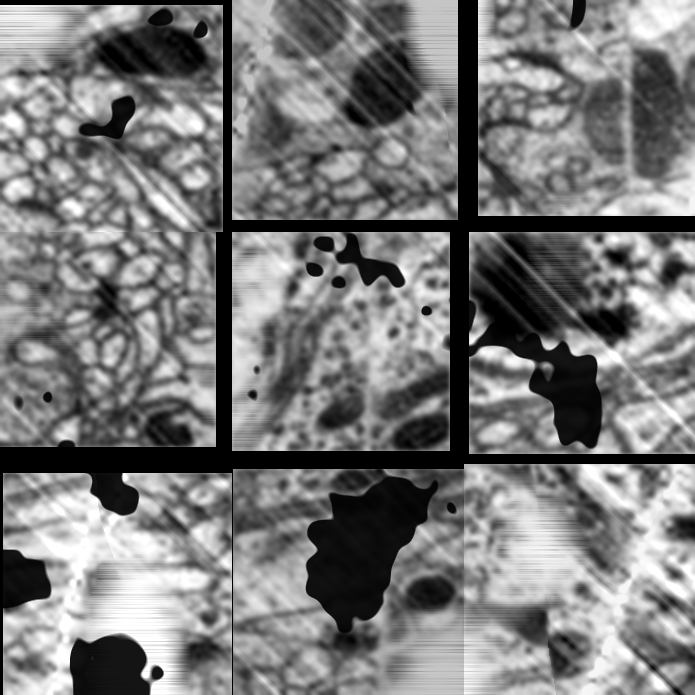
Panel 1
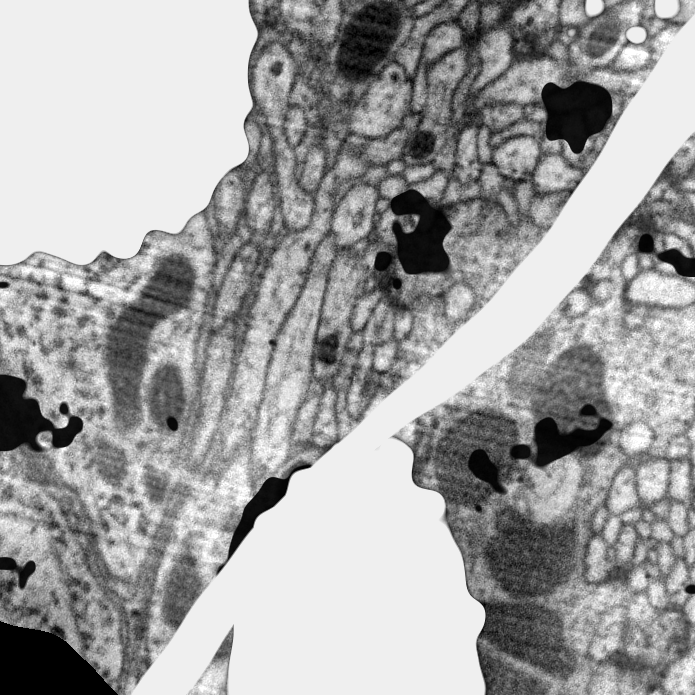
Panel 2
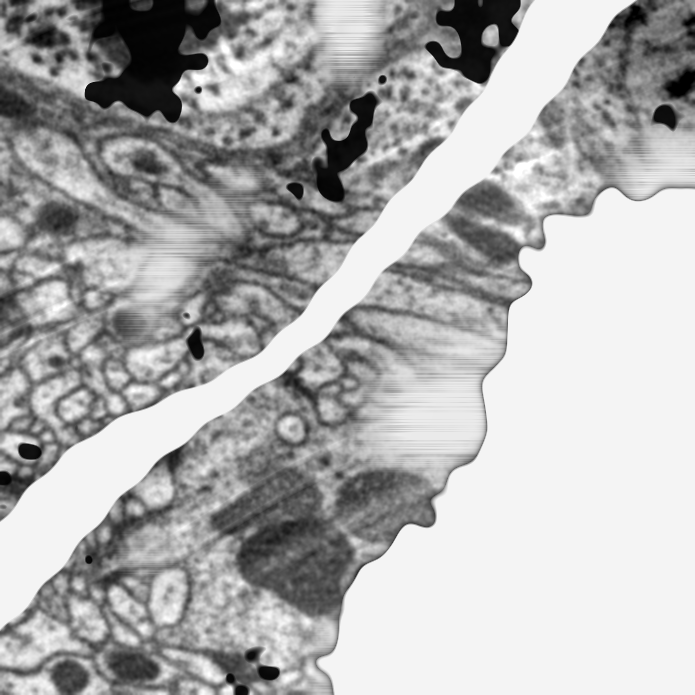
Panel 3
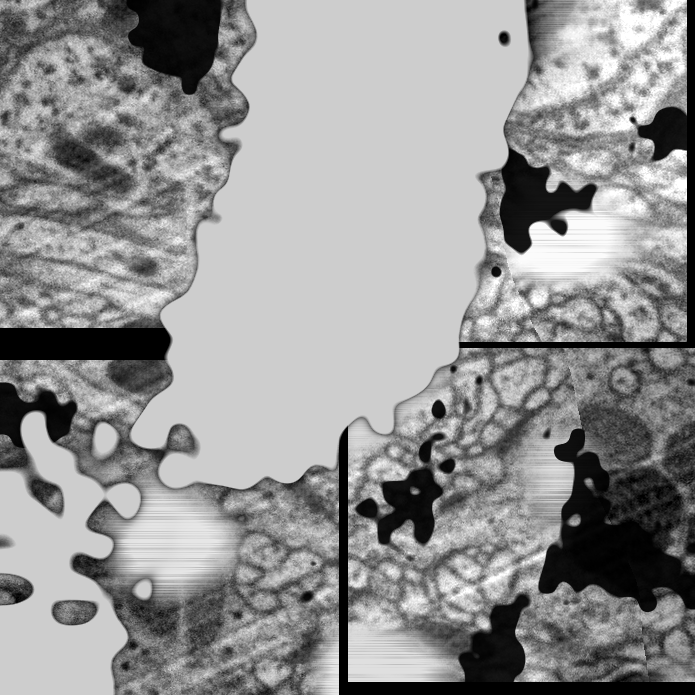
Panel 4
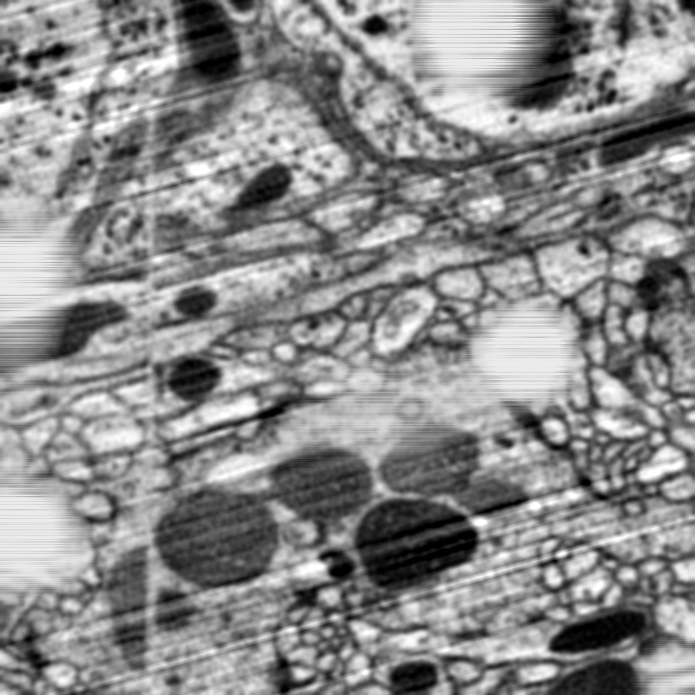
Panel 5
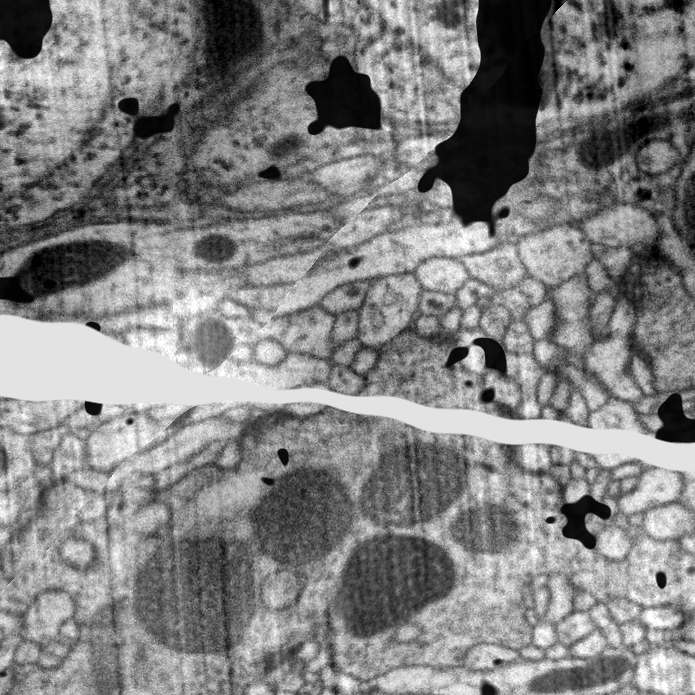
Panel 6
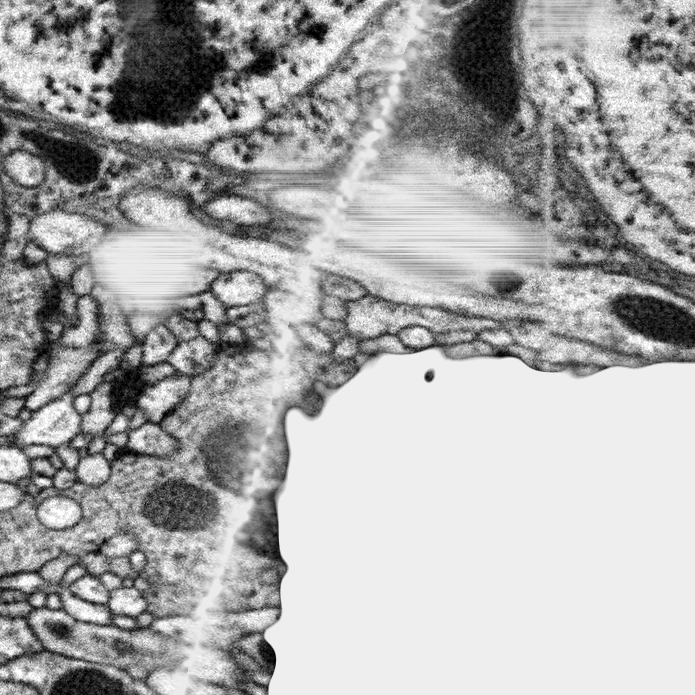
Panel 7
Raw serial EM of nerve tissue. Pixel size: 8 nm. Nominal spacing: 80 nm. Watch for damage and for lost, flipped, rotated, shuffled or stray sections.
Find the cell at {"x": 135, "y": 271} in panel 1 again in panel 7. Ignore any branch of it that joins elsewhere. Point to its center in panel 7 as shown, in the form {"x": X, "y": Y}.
{"x": 3, "y": 464}

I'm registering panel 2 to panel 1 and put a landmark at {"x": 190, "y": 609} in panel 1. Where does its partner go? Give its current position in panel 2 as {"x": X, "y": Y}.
{"x": 355, "y": 262}

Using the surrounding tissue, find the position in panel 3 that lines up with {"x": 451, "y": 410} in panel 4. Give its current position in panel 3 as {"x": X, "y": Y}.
{"x": 77, "y": 383}

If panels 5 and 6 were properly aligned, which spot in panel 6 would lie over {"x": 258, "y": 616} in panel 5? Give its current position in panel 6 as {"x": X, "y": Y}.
{"x": 234, "y": 686}

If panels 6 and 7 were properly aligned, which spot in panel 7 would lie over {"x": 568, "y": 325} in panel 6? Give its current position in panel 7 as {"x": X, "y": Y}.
{"x": 107, "y": 337}

